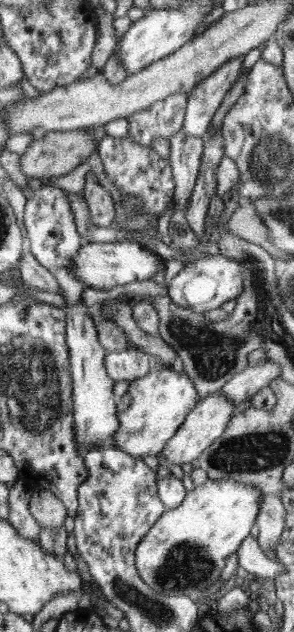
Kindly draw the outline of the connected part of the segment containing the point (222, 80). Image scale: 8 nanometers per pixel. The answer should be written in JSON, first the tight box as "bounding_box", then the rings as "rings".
{"bounding_box":[182,55,245,138],"rings":[[[242,55],[224,63],[188,92],[189,102],[186,107],[185,125],[182,129],[184,132],[200,138],[207,135],[214,114],[242,70],[244,57],[245,55]]]}

